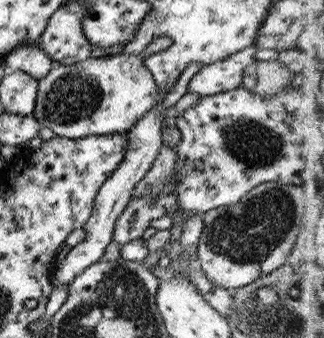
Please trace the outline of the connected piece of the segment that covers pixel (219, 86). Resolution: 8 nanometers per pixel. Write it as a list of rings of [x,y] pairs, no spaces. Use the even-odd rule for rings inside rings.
[[[252,45],[247,46],[222,60],[201,66],[189,79],[186,93],[210,96],[239,87],[244,69],[256,61],[254,51]]]

